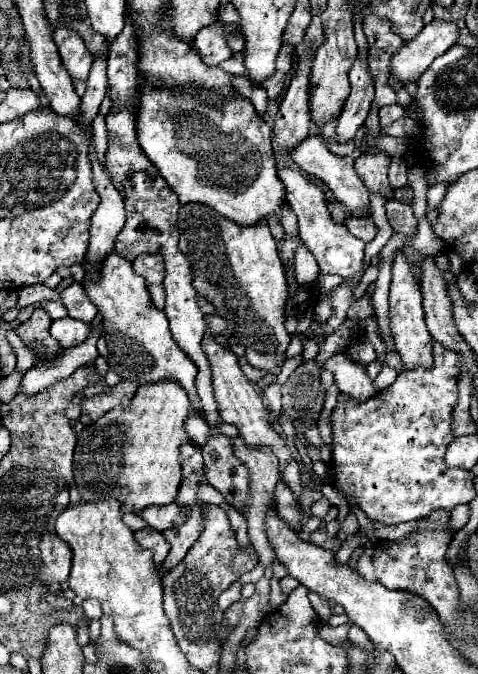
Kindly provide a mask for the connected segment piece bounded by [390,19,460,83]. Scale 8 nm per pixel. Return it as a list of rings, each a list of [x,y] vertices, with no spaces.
[[[434,19],[432,23],[424,25],[424,29],[400,51],[392,57],[392,75],[406,83],[406,81],[416,81],[428,67],[430,63],[446,53],[460,37],[460,29],[456,23],[448,21],[438,21]]]

